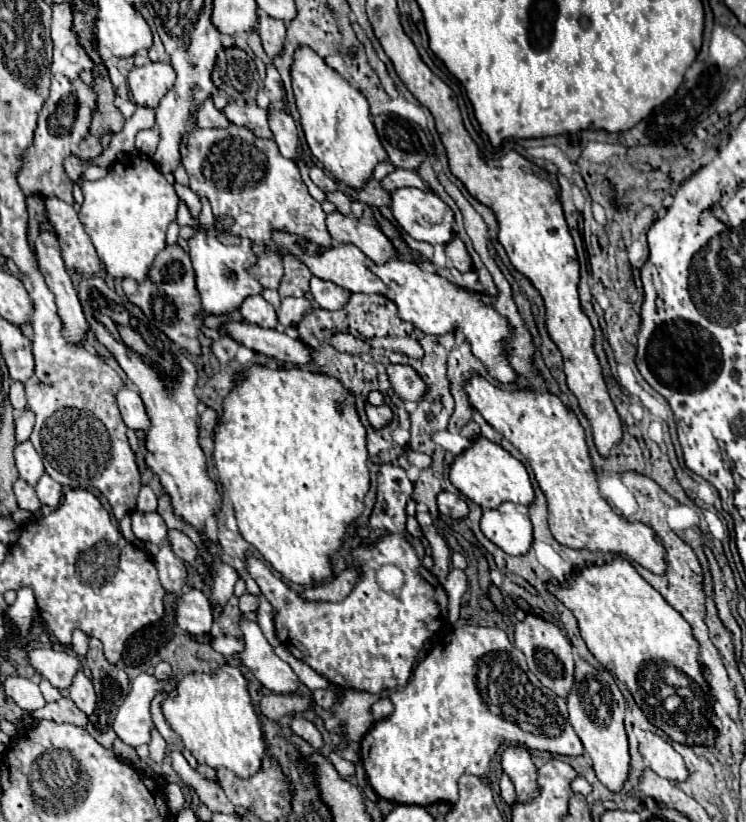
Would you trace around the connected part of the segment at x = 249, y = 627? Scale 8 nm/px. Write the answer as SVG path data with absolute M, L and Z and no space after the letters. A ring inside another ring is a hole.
M242 620L242 632L246 640L244 652L240 652L242 664L246 664L252 674L276 694L294 694L300 690L300 680L288 662L274 654L274 648L264 638L260 626L250 620Z

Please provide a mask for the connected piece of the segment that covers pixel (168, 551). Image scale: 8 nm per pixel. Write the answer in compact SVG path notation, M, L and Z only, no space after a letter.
M166 540L162 544L162 548L158 550L158 554L154 556L154 564L158 568L160 574L160 582L166 588L166 592L170 594L178 594L182 590L182 586L186 584L186 564L172 552L170 540Z

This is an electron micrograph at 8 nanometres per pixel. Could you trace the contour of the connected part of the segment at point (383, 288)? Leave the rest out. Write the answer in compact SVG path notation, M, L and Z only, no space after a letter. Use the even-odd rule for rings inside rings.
M276 230L274 232L274 240L278 242L278 246L280 246L280 252L282 254L294 254L294 256L298 256L308 268L310 268L310 272L314 274L314 276L318 276L318 278L322 278L322 280L330 280L330 282L334 282L334 284L338 284L338 286L342 286L342 288L346 288L348 292L364 292L364 294L388 294L388 286L364 264L366 262L366 256L364 256L364 252L360 250L360 248L356 248L356 246L352 246L352 244L338 244L338 246L332 246L330 250L326 250L326 248L322 248L320 250L320 254L316 254L316 256L310 256L310 254L306 254L300 246L296 246L296 242L298 242L298 236L292 236L292 234L286 234L286 232L280 232L280 230Z

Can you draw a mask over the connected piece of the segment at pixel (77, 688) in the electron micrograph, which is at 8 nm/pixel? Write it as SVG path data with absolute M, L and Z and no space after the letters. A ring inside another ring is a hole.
M78 672L70 690L68 690L68 696L74 700L74 704L84 712L84 714L92 714L96 710L96 692L94 692L94 686L92 682L82 674Z

